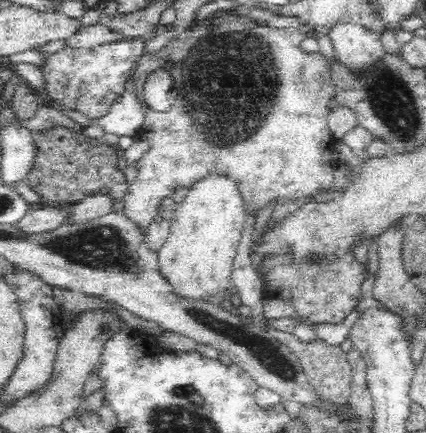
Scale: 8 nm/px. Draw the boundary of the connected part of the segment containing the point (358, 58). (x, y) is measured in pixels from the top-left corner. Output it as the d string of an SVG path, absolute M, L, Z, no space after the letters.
M339 22L330 26L334 54L347 68L364 70L384 53L380 35L366 25Z

